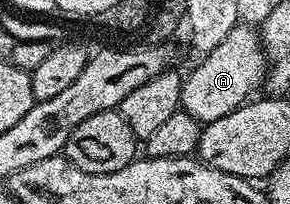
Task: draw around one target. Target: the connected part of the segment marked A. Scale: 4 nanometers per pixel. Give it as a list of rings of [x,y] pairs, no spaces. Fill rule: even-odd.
[[[245,25],[226,33],[226,41],[199,60],[200,64],[180,84],[180,106],[189,111],[201,125],[218,121],[234,109],[249,102],[252,90],[266,79],[266,56],[259,34]]]

